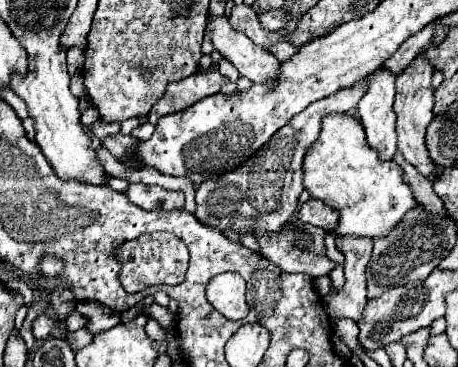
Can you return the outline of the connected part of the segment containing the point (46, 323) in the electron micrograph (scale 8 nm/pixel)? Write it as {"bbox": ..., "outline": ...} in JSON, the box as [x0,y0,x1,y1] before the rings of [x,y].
{"bbox":[32,314,58,340],"outline":[[[48,314],[38,316],[38,318],[34,320],[34,324],[32,324],[34,338],[38,338],[38,340],[44,340],[44,338],[52,336],[52,334],[56,332],[56,328],[58,328],[56,320],[52,320],[52,316],[48,316]]]}

